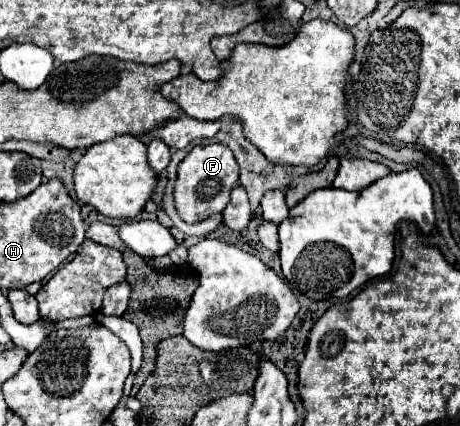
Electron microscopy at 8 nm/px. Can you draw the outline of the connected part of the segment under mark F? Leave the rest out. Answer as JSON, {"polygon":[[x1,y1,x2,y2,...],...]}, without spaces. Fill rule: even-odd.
{"polygon":[[225,144,195,146,179,164,175,184,175,208,185,222,201,222,217,212,223,212,233,184,239,178,239,166,233,152]]}

